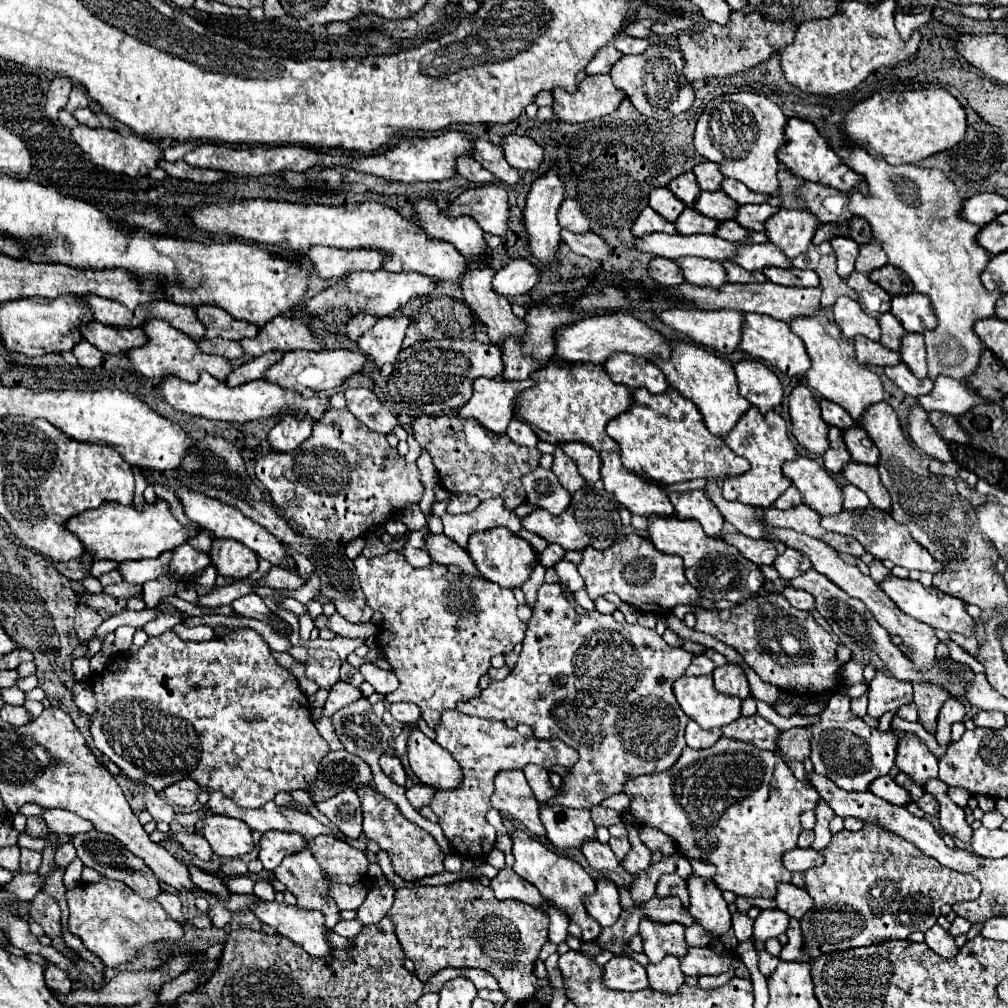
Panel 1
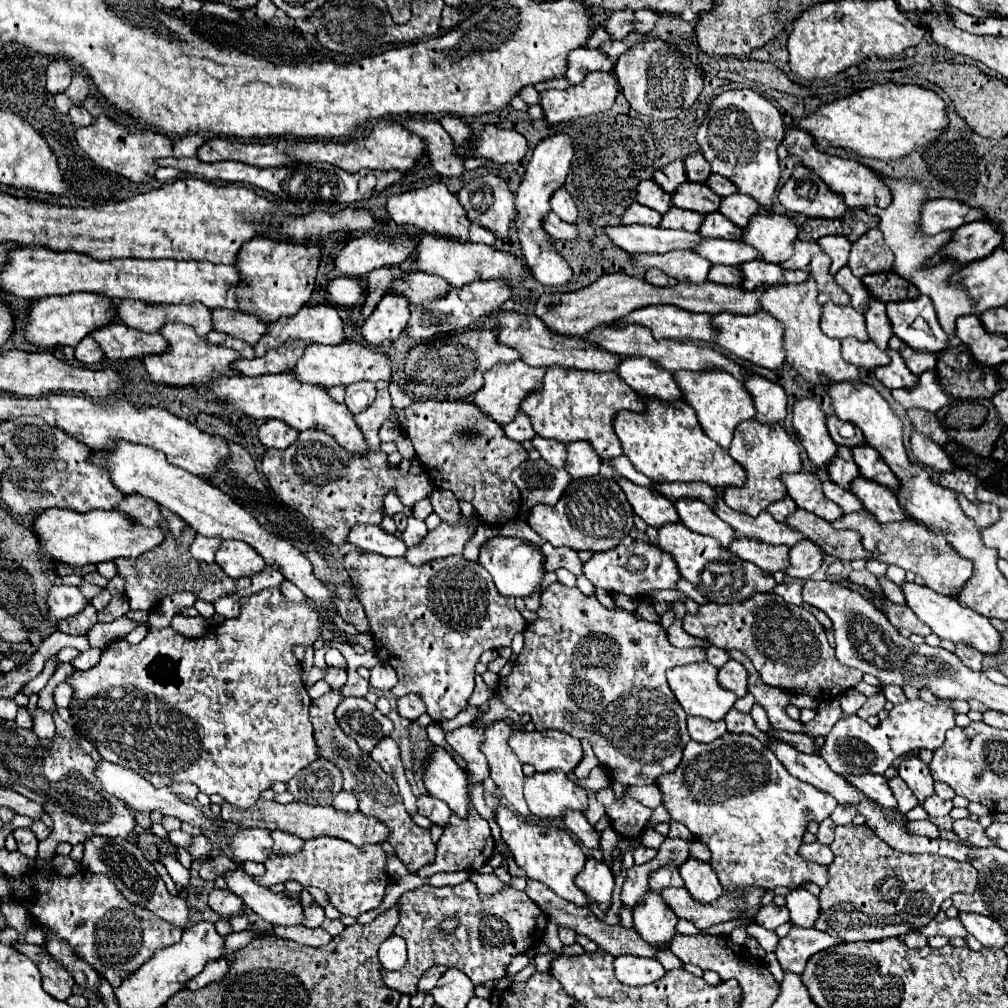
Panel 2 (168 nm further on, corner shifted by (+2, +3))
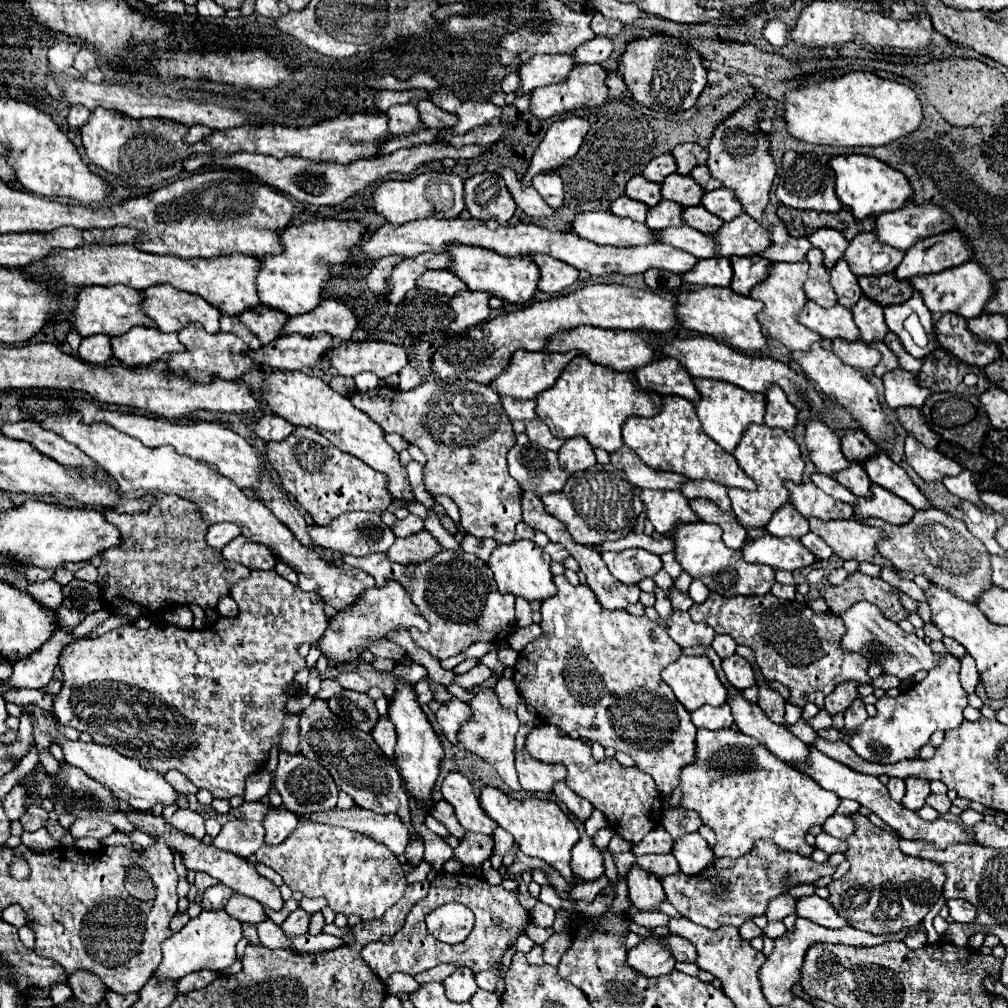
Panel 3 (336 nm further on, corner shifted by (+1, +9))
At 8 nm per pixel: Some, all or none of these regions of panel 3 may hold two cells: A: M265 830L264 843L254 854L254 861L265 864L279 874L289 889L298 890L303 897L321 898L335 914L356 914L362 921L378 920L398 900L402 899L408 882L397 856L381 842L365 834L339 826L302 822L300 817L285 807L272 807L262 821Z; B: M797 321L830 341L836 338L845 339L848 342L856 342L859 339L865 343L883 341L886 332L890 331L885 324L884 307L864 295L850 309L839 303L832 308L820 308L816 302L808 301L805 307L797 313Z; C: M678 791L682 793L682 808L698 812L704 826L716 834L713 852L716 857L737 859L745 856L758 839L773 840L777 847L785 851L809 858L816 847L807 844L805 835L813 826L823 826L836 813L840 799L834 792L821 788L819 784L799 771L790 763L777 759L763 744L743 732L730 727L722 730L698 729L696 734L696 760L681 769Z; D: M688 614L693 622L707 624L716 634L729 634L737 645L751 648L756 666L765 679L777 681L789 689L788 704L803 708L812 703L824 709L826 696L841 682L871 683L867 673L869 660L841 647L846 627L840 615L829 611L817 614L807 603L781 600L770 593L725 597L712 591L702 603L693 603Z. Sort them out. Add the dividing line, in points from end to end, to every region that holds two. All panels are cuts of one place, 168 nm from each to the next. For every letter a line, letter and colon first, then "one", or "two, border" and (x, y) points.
A: two, border (300, 821), (279, 843), (264, 843)
B: two, border (850, 308), (852, 320), (859, 332), (859, 338)
C: one
D: one

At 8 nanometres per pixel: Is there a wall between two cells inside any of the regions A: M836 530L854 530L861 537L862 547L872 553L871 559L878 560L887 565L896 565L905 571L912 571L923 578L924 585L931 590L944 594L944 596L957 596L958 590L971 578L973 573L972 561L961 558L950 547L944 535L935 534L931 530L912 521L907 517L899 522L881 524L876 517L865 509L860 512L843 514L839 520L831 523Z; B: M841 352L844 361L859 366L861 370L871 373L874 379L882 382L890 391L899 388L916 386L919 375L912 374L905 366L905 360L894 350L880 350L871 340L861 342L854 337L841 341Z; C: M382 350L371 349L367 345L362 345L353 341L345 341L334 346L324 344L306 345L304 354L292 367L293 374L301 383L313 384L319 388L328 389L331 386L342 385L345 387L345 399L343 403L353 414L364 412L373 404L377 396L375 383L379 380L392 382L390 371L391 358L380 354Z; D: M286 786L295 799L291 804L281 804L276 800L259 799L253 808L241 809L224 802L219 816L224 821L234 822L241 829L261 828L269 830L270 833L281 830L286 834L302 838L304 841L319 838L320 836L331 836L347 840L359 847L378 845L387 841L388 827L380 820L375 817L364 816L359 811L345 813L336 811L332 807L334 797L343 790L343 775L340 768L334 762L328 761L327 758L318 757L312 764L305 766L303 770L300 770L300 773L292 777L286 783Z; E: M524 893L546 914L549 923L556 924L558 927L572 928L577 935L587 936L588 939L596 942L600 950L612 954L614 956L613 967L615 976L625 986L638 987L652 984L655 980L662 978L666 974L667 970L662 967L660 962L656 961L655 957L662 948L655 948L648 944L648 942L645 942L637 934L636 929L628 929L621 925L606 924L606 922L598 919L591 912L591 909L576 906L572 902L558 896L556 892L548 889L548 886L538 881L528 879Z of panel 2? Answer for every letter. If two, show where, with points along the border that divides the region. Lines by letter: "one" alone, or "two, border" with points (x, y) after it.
A: one
B: two, border (887, 351), (886, 353), (890, 359), (888, 363), (877, 366), (871, 373)
C: two, border (374, 383), (361, 380), (344, 386)
D: two, border (295, 801), (313, 804), (330, 805)
E: two, border (614, 957), (626, 953), (654, 957)

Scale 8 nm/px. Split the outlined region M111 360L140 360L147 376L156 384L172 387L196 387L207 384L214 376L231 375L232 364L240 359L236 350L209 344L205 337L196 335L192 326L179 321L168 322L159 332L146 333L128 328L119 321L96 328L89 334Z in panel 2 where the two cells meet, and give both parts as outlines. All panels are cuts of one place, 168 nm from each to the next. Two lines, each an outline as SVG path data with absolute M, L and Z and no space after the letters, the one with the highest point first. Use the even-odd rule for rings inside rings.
M119 321L96 328L89 334L111 360L141 360L146 354L161 354L168 349L168 341L159 332L146 333L128 328Z
M179 321L168 322L159 334L168 341L168 349L161 354L146 354L140 360L147 376L156 384L172 387L196 387L207 384L214 376L231 375L232 364L240 359L236 350L226 346L209 344L205 337L196 335L192 326Z

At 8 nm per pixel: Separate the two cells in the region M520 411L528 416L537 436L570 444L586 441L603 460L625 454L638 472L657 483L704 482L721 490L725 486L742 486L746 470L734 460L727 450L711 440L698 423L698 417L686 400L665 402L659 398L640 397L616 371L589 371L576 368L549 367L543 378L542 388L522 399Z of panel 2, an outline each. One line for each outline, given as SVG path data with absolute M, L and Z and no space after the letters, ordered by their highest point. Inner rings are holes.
M558 366L549 367L542 388L525 396L520 404L520 411L531 420L537 436L566 445L576 441L589 442L598 456L606 461L623 454L613 428L613 418L620 410L645 412L645 402L616 371L589 371Z
M645 397L644 402L645 412L620 410L613 418L614 433L618 436L623 454L638 472L657 483L699 481L718 490L744 484L746 470L704 433L695 410L686 400L665 402Z

